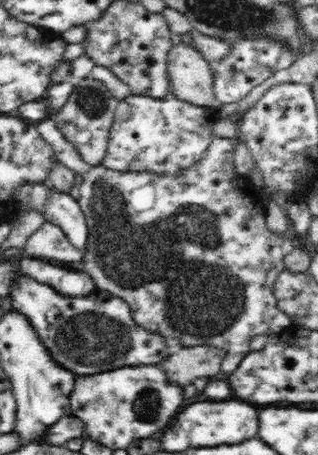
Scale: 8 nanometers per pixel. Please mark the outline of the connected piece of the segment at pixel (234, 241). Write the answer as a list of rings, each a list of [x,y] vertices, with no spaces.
[[[42,120],[36,126],[42,139],[52,146],[57,161],[82,174],[78,204],[84,213],[89,237],[78,267],[95,282],[96,289],[126,301],[138,325],[158,334],[172,348],[213,346],[222,349],[227,353],[222,358],[222,377],[235,370],[242,358],[253,351],[250,343],[254,337],[274,337],[290,327],[288,316],[278,309],[273,291],[278,275],[285,270],[283,259],[294,249],[293,238],[268,230],[262,199],[257,196],[251,180],[236,171],[232,138],[216,136],[194,166],[172,175],[120,172],[101,165],[86,166],[78,150],[56,128],[54,120]]]

